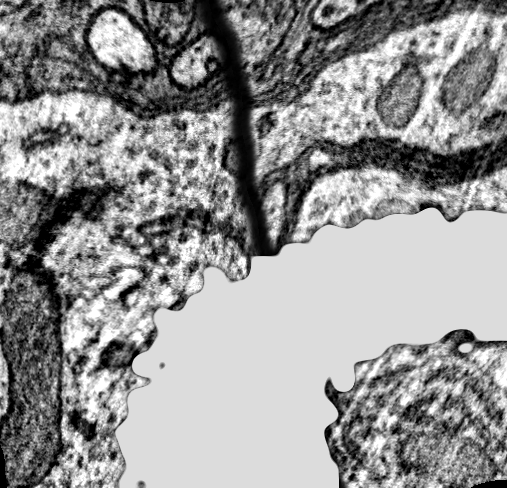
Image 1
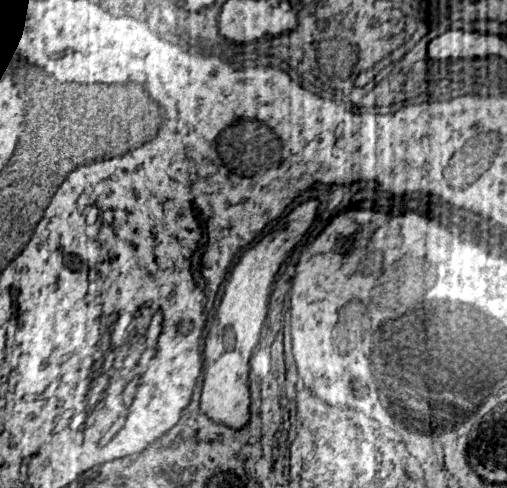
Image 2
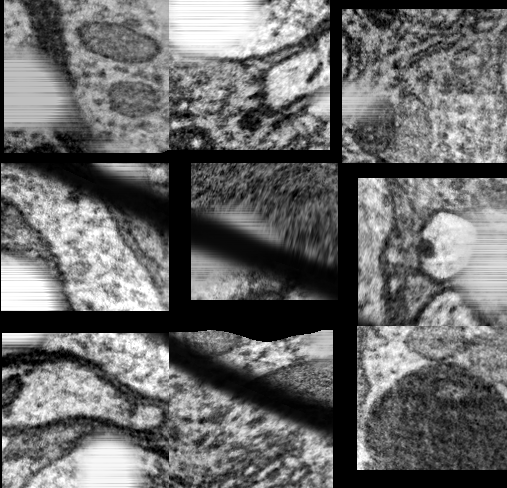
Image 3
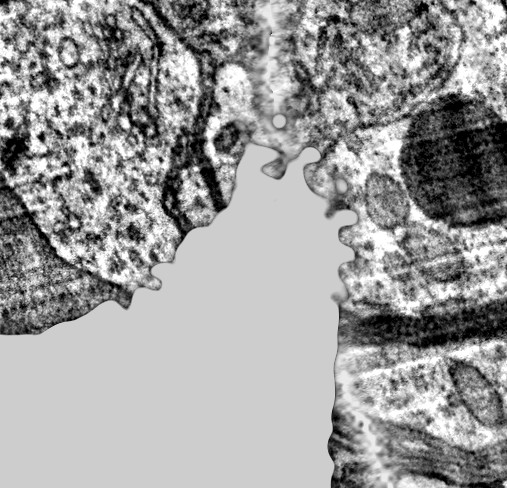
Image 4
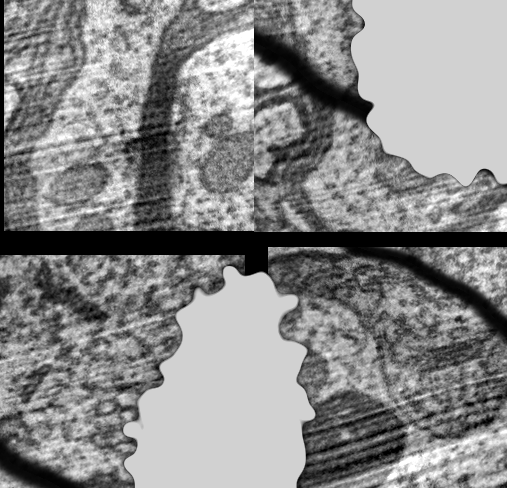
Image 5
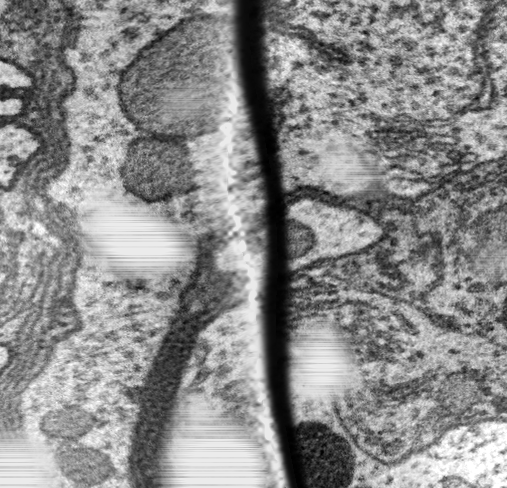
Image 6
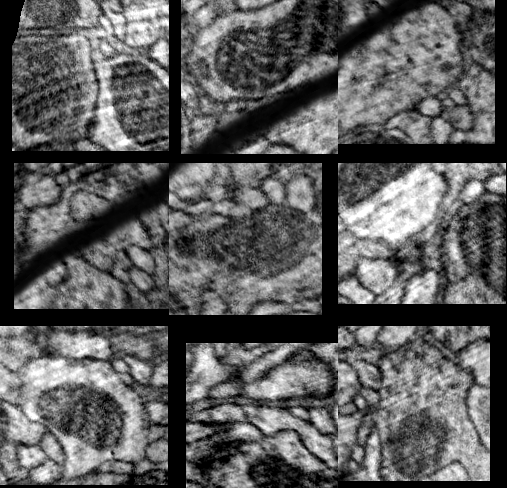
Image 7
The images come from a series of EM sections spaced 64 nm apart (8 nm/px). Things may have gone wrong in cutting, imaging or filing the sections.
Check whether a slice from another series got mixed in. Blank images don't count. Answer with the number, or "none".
7

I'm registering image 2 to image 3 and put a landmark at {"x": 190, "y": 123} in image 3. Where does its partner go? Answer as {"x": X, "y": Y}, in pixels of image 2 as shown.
{"x": 202, "y": 478}

